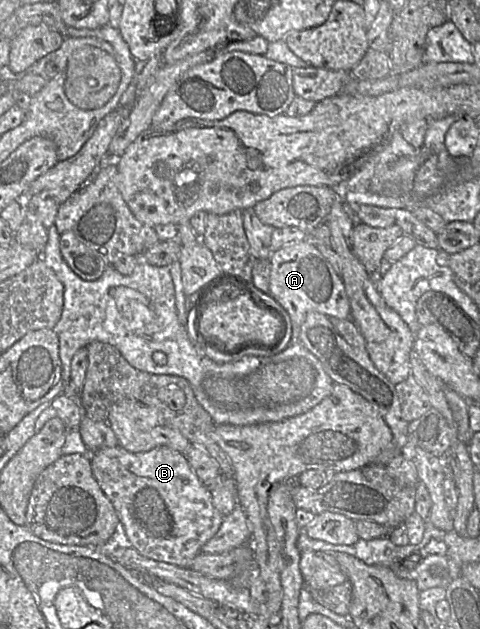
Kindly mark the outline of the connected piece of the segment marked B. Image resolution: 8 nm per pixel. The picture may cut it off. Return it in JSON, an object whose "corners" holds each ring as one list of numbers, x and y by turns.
{"corners":[[116,446,94,452,91,465,96,481,118,514,130,547,149,560,191,569,193,560,218,532,225,516,214,507,209,488,192,470,185,455,168,447,132,453]]}

